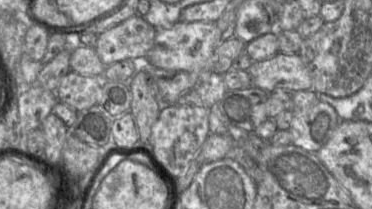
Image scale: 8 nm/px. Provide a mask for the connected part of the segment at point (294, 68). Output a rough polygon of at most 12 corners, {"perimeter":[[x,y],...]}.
{"perimeter":[[298,53],[254,61],[252,85],[268,93],[312,89]]}

